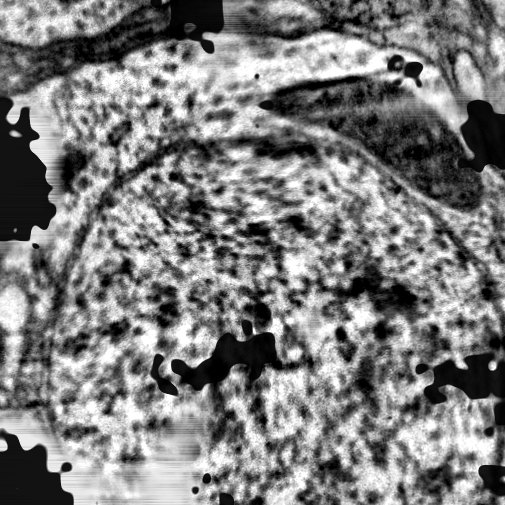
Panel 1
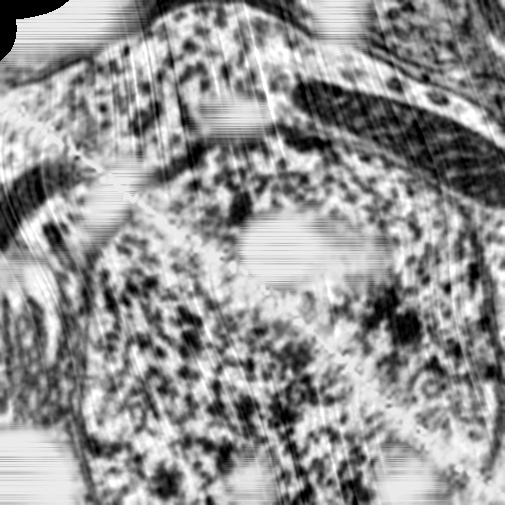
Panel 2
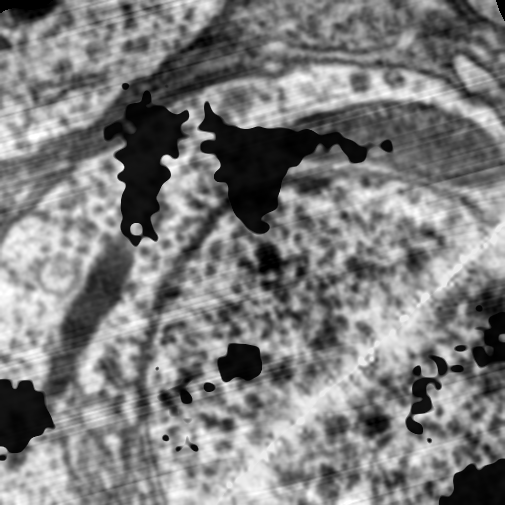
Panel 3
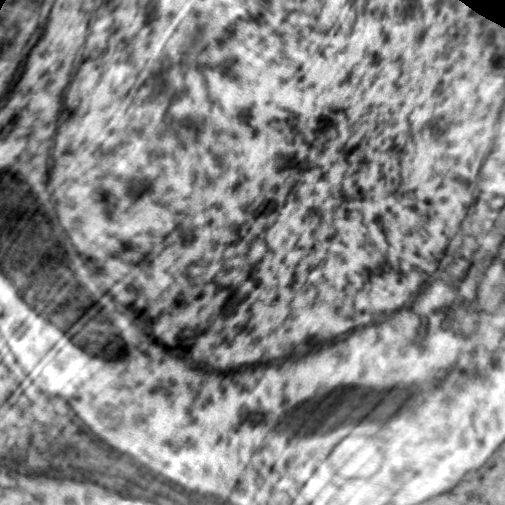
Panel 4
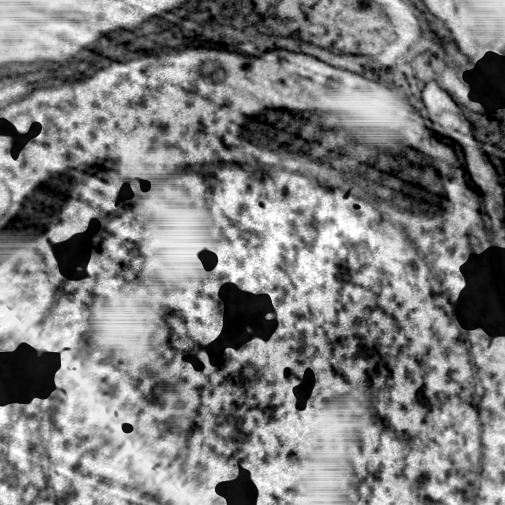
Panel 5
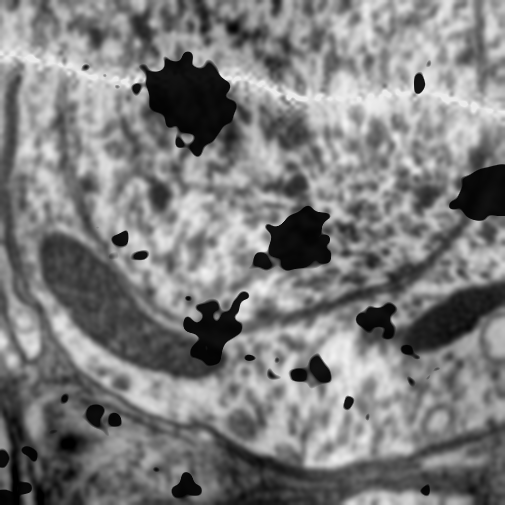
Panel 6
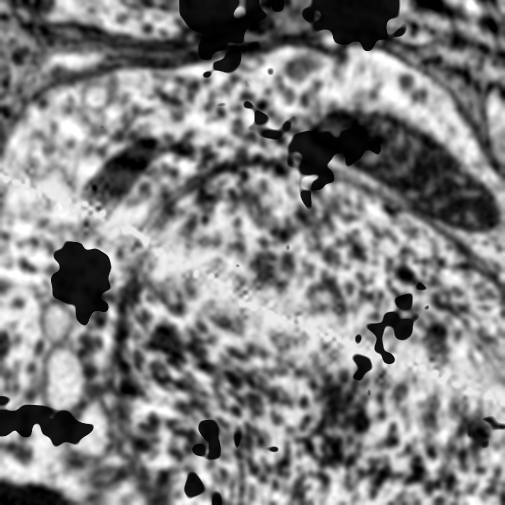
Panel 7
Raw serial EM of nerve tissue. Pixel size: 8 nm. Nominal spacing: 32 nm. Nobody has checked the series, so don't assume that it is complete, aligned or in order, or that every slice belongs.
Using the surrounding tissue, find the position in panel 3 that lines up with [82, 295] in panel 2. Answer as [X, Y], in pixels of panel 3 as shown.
[137, 406]

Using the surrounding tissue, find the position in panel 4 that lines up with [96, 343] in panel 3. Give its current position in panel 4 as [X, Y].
[405, 370]

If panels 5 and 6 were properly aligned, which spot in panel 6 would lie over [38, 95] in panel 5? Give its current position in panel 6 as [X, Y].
[410, 449]

